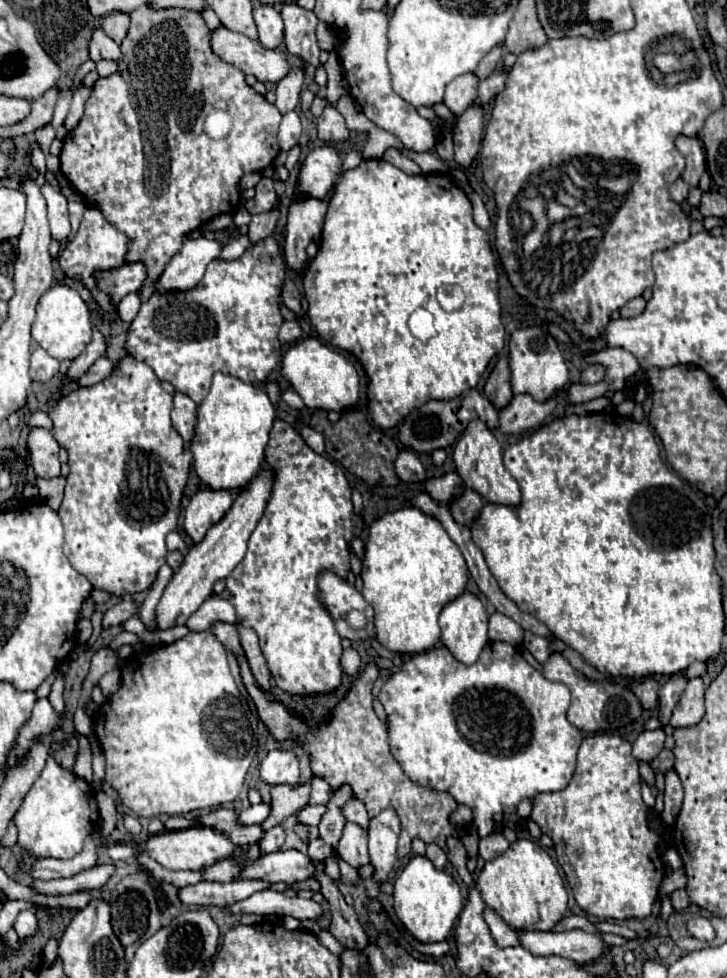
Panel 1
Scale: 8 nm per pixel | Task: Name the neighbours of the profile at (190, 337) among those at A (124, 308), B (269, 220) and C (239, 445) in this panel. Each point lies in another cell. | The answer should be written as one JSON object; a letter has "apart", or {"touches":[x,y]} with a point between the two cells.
{"A":{"touches":[137,314]},"B":{"touches":[261,239]},"C":{"touches":[228,374]}}

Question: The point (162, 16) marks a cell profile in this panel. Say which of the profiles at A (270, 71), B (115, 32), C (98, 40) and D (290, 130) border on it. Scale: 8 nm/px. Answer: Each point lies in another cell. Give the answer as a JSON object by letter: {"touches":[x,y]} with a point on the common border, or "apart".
{"A":{"touches":[221,58]},"B":{"touches":[128,28]},"C":{"touches":[121,53]},"D":{"touches":[277,133]}}

